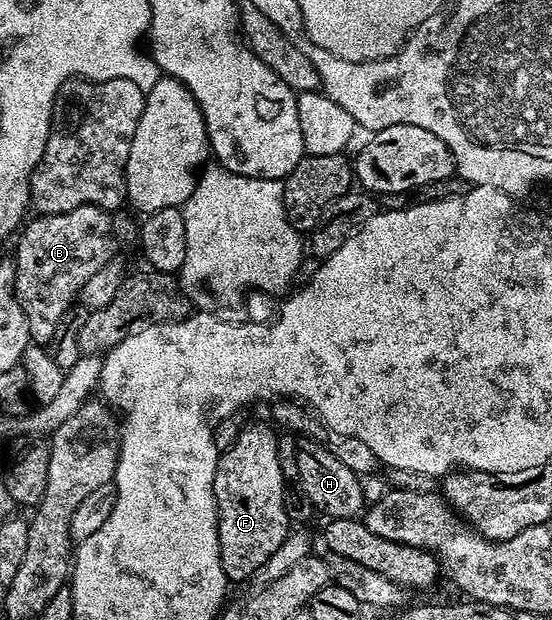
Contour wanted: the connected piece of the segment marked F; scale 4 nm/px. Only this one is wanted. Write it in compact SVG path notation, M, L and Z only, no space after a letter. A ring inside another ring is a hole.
M244 423L237 442L221 453L213 478L213 494L219 511L221 566L231 582L250 581L255 571L269 562L269 554L285 542L289 531L283 501L285 481L279 461L279 436L276 429L267 424Z

